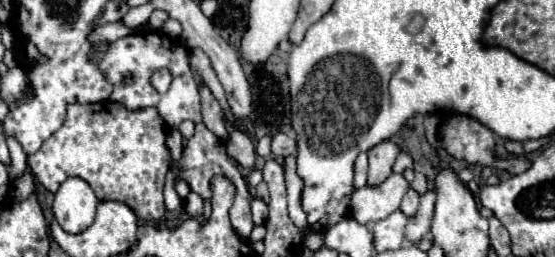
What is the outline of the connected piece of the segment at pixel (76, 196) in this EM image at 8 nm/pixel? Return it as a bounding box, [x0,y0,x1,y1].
[53,177,99,233]

